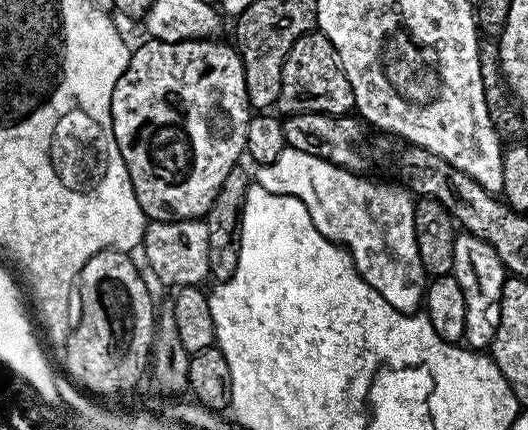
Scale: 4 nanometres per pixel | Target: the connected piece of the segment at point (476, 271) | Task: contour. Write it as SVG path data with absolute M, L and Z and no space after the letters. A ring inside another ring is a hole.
M461 232L454 243L454 267L452 273L466 295L466 327L463 344L473 351L484 351L489 348L496 334L500 318L500 296L506 280L506 270L498 259L494 247L472 233Z

